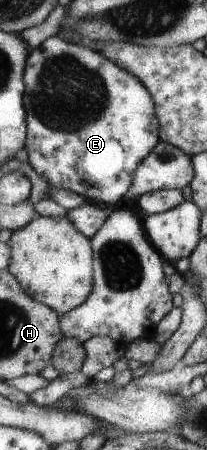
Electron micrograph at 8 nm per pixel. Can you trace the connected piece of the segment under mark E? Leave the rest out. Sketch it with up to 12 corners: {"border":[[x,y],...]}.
{"border":[[47,38],[27,60],[26,150],[111,209],[162,141],[135,74]]}

